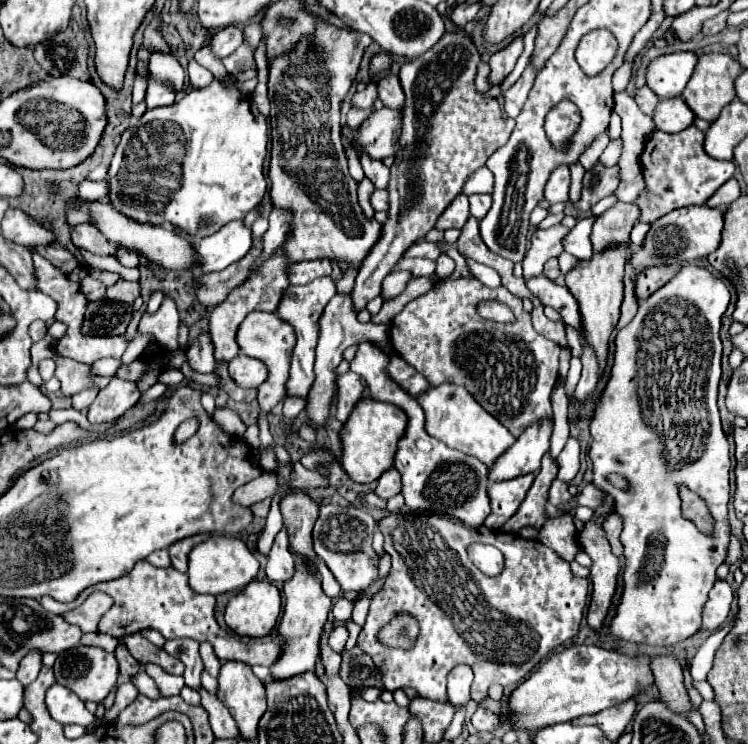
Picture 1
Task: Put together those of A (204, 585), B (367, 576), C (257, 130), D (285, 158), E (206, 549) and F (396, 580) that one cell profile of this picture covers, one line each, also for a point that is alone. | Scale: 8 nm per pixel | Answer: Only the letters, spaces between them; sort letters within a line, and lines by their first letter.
A E
B
C
D
F

